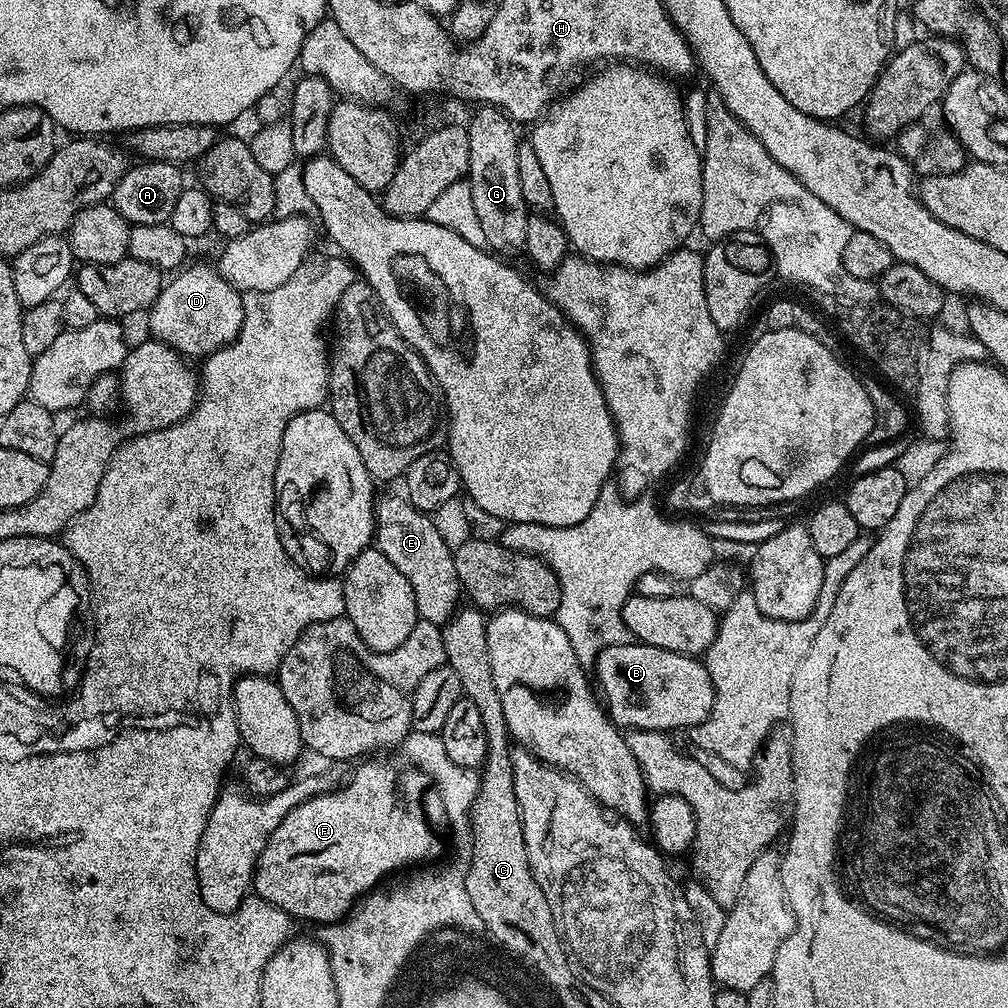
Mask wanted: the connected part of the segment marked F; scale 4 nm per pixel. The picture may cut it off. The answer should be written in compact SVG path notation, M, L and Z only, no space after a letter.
M380 758L357 763L345 788L312 794L309 800L301 799L296 808L278 822L278 830L270 834L266 850L262 850L256 863L256 872L252 876L255 895L285 912L289 918L332 926L349 915L361 898L381 887L385 883L384 876L399 868L411 869L441 859L439 856L444 848L424 817L424 773L415 766L399 768L376 759Z

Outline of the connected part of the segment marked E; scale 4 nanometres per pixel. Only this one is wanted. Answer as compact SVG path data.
M381 495L376 502L374 547L386 554L386 558L394 562L398 574L402 574L406 582L410 582L419 619L443 626L456 613L462 600L458 570L454 570L453 551L442 542L431 515L421 512L403 495Z

